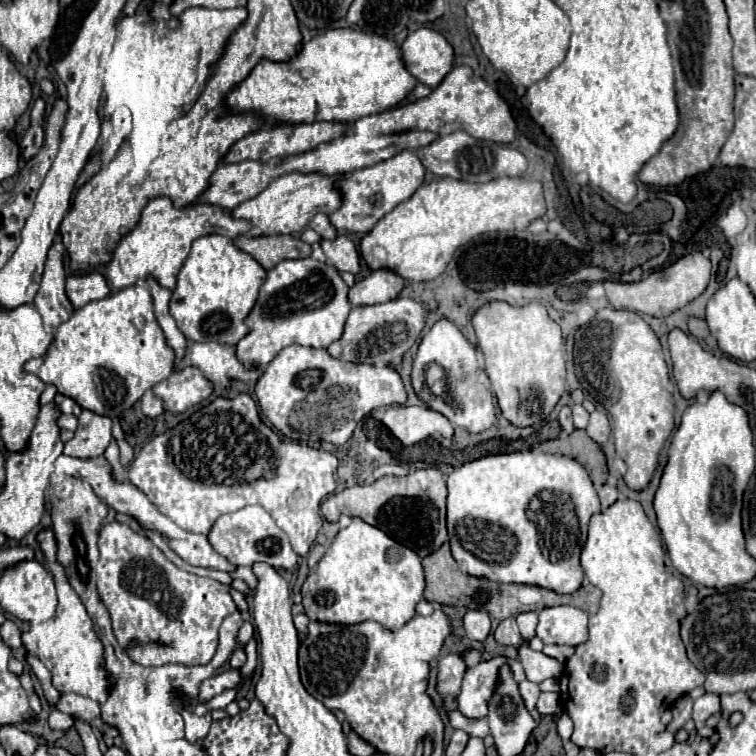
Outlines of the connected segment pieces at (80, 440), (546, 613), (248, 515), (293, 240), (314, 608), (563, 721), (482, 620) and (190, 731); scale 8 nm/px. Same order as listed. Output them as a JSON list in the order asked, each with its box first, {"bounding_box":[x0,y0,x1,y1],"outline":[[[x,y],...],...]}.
[{"bounding_box":[64,411,112,459],"outline":[[[82,411],[78,417],[78,429],[74,437],[64,443],[64,455],[90,459],[104,455],[112,439],[112,421],[108,417],[96,415],[92,411]]]},{"bounding_box":[536,607,588,645],"outline":[[[546,607],[538,613],[538,627],[536,637],[542,639],[542,643],[554,643],[554,645],[580,645],[588,639],[588,615],[578,607]]]},{"bounding_box":[208,505,298,569],"outline":[[[248,505],[240,511],[218,517],[208,533],[208,541],[214,551],[226,557],[232,565],[252,565],[254,561],[264,561],[276,569],[292,569],[298,561],[298,555],[290,547],[286,533],[282,533],[270,513],[260,505]]]},{"bounding_box":[234,235,312,271],"outline":[[[240,235],[234,239],[234,245],[252,255],[266,271],[270,271],[284,259],[306,259],[312,253],[312,247],[308,243],[292,235],[254,237],[254,239]]]},{"bounding_box":[302,517,424,631],"outline":[[[354,517],[348,527],[338,531],[336,539],[330,543],[328,551],[320,559],[318,567],[306,577],[302,585],[302,605],[304,613],[312,621],[354,625],[372,619],[384,625],[386,629],[396,631],[416,615],[414,609],[416,603],[422,599],[422,591],[424,591],[424,571],[418,553],[414,553],[406,545],[400,545],[398,541],[388,537],[382,529],[368,525],[360,517]]]},{"bounding_box":[556,713,572,739],"outline":[[[558,713],[556,715],[556,725],[558,725],[558,733],[562,739],[568,739],[572,733],[572,719],[566,713]]]},{"bounding_box":[464,611,490,641],"outline":[[[468,611],[464,615],[464,629],[470,639],[484,641],[490,633],[490,615],[484,611]]]},{"bounding_box":[182,711,212,741],"outline":[[[182,711],[182,717],[186,723],[186,739],[188,741],[198,741],[198,739],[204,739],[208,735],[208,729],[212,723],[210,713],[204,717],[198,717],[192,711]]]}]

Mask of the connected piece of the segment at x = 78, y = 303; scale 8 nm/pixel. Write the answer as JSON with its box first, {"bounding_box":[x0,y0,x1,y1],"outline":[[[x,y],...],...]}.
{"bounding_box":[66,273,110,309],"outline":[[[86,273],[86,275],[70,275],[66,279],[66,295],[74,309],[80,309],[82,305],[104,299],[110,293],[110,287],[106,285],[106,279],[100,273]]]}

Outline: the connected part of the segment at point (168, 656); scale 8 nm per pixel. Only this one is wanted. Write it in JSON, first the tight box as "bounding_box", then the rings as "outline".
{"bounding_box":[98,521,236,667],"outline":[[[120,521],[102,525],[98,549],[98,595],[110,613],[114,635],[128,657],[144,667],[210,663],[218,645],[218,629],[224,617],[236,611],[236,603],[230,597],[232,585],[178,569],[150,539]]]}

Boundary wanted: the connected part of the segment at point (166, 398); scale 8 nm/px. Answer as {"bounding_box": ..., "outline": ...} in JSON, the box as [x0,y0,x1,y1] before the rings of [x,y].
{"bounding_box":[154,367,212,413],"outline":[[[186,367],[174,371],[166,381],[160,381],[154,387],[154,393],[164,401],[166,411],[184,413],[188,407],[208,399],[212,385],[198,369]]]}

